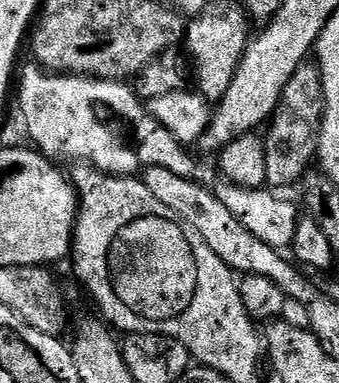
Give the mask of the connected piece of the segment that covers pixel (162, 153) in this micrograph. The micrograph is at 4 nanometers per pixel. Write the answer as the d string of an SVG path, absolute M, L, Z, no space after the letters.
M30 64L30 67L22 74L22 83L17 83L18 106L22 109L22 122L30 133L29 141L41 153L51 160L58 158L78 158L79 163L87 166L95 166L106 174L117 174L119 176L138 176L143 171L150 170L153 166L168 168L168 172L176 172L176 176L184 176L184 180L200 182L204 186L212 187L215 196L220 204L228 207L228 212L252 232L252 236L264 240L264 244L277 246L279 248L290 248L294 245L296 228L300 211L290 202L277 198L269 189L248 190L243 186L236 186L229 180L219 180L220 174L213 165L201 162L198 158L190 155L191 151L164 128L164 124L157 122L150 114L147 103L134 95L133 89L125 81L106 82L103 78L84 78L76 74L55 74L44 72L37 64Z

